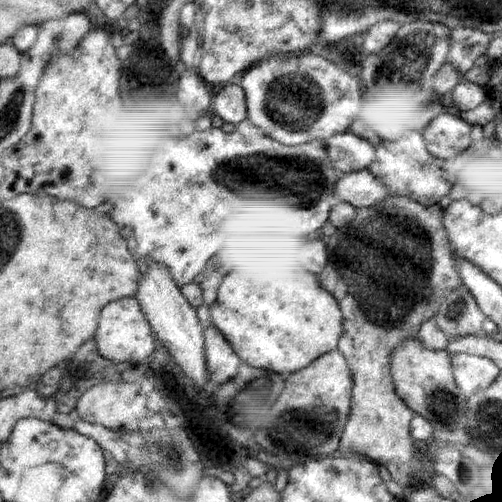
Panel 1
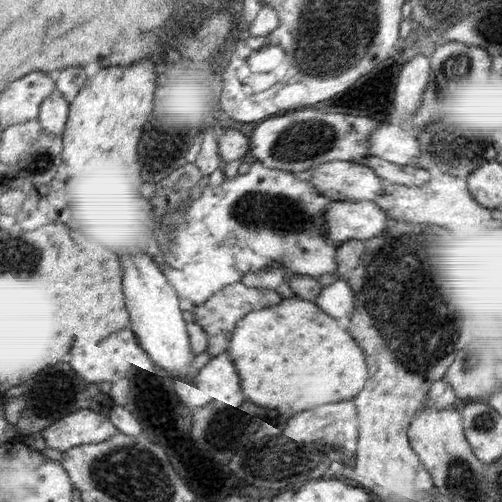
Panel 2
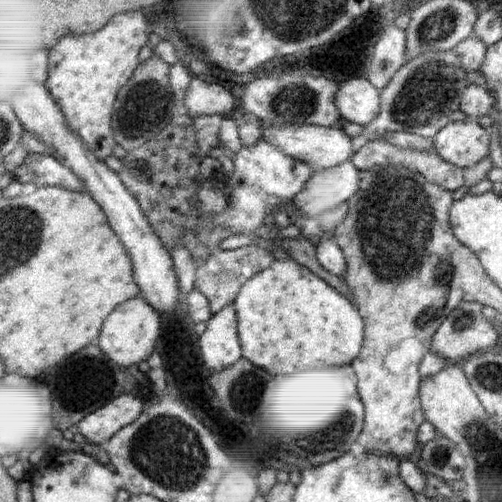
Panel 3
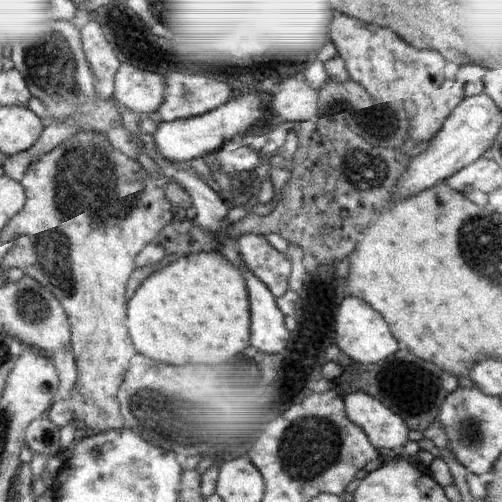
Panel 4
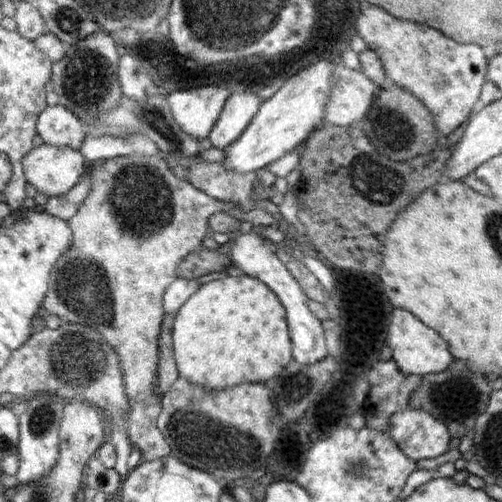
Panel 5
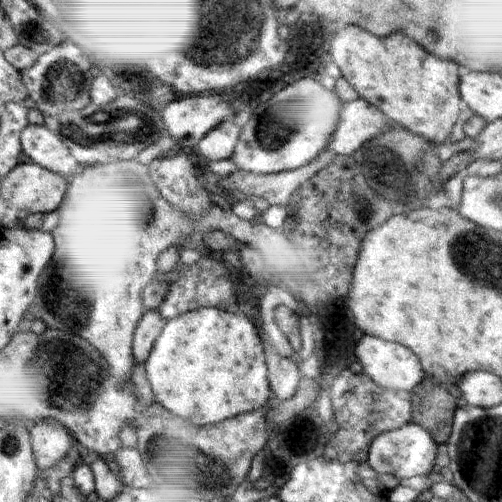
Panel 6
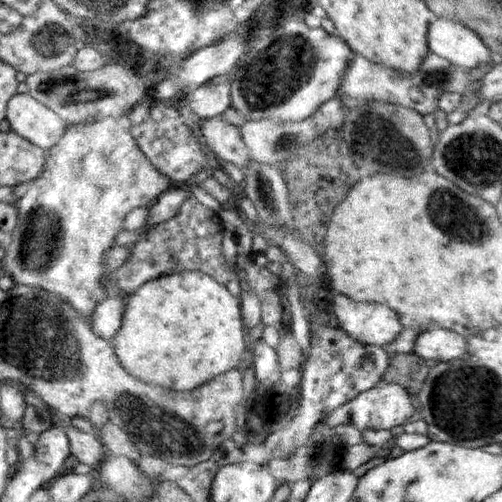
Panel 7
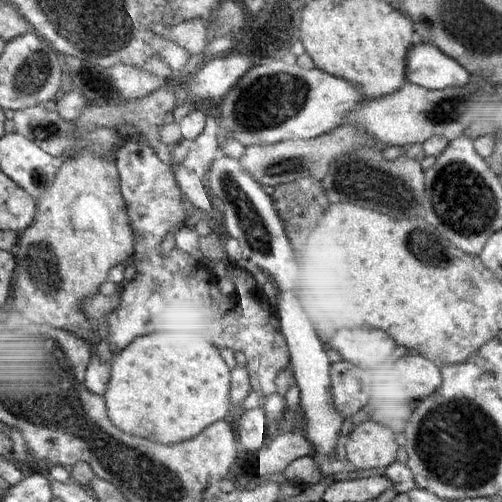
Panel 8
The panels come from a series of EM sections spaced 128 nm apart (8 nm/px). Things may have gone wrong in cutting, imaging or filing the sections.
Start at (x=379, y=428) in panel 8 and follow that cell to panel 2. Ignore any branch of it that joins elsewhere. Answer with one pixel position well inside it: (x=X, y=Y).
(x=86, y=427)

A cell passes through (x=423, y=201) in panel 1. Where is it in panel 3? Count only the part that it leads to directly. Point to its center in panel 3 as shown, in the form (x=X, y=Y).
(x=377, y=154)

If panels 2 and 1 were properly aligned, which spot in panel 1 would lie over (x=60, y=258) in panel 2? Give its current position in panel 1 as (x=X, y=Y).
(x=49, y=222)

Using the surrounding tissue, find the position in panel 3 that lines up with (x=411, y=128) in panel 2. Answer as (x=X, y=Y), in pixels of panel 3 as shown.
(x=386, y=88)

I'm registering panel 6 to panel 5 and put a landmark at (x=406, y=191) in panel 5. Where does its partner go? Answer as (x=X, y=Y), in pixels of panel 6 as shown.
(x=392, y=213)

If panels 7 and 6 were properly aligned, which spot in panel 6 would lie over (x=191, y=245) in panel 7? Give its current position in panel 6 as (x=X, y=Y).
(x=213, y=289)

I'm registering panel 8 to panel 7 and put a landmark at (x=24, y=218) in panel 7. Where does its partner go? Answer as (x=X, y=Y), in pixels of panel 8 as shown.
(x=22, y=259)

